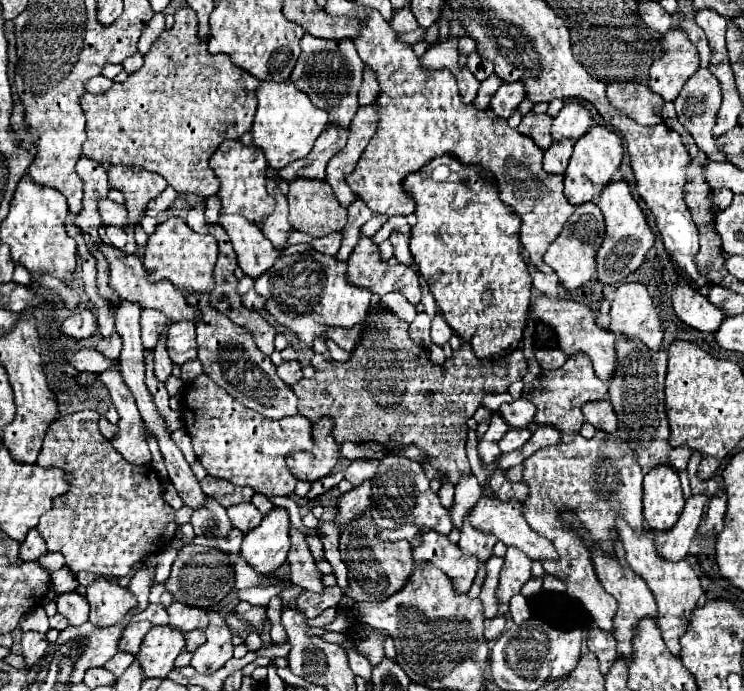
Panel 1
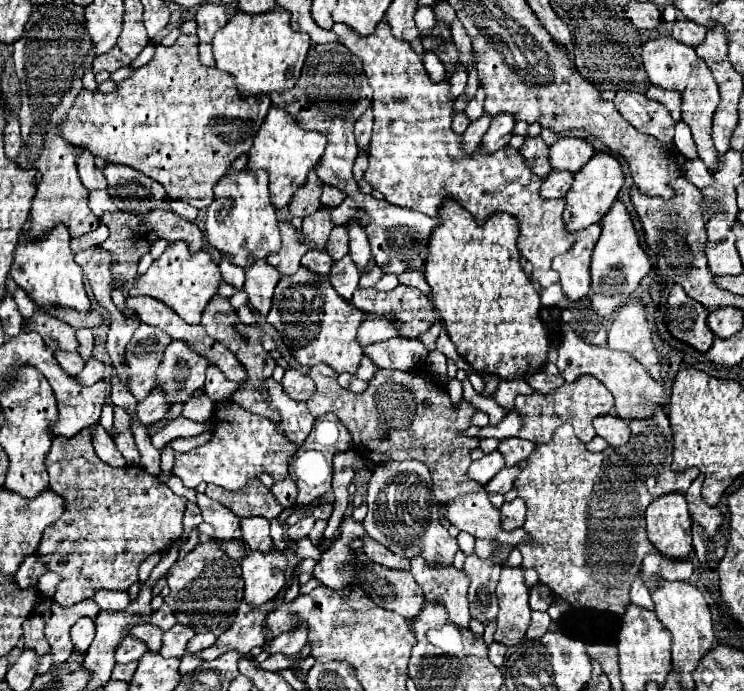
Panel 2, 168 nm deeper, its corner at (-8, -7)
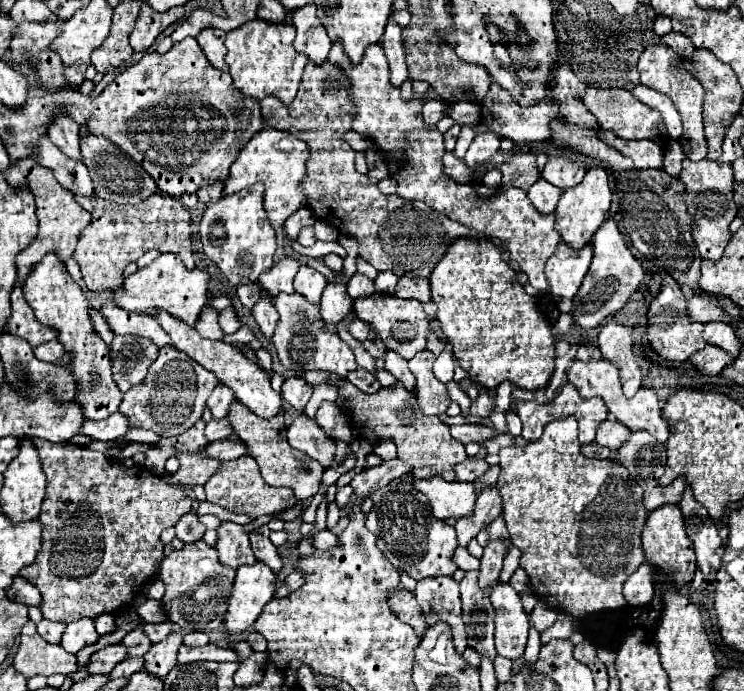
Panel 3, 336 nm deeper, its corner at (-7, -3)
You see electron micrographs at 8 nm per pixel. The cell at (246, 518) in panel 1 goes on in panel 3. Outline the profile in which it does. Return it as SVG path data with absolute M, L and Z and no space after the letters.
M251 532L249 538L251 538L251 548L253 548L255 558L259 562L263 562L263 564L269 564L269 568L275 574L279 574L281 568L283 568L283 562L281 562L281 558L277 554L277 548L271 544L271 540L261 536L261 534L255 534L255 532Z

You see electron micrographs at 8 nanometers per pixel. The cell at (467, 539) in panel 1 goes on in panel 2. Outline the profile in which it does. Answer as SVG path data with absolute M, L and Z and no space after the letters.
M470 554L466 558L464 570L472 578L472 584L468 588L470 614L486 624L486 622L494 620L498 614L498 600L496 600L494 590L496 590L498 578L500 578L502 564L498 564L492 556L478 558L476 554Z

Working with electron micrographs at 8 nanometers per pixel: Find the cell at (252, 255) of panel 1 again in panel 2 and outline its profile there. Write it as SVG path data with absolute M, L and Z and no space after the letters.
M252 258L252 264L248 264L246 268L246 282L244 282L244 290L248 292L250 298L250 306L260 312L262 316L266 316L266 312L270 310L272 304L272 294L274 294L274 286L280 280L280 272L268 264L264 258Z

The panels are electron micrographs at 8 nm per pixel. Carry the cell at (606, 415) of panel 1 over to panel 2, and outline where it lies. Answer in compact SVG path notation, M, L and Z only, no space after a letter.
M604 414L604 416L598 416L594 418L594 428L596 428L596 434L602 436L610 446L618 448L618 446L624 446L630 438L630 428L628 428L628 422L622 420L620 416L612 416L612 414Z

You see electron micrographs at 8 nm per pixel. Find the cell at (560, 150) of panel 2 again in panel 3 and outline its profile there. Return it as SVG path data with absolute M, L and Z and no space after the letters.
M565 154L549 156L549 160L541 172L541 178L545 178L549 184L553 184L561 190L577 186L583 180L583 176L585 176L585 166L581 162L573 162Z

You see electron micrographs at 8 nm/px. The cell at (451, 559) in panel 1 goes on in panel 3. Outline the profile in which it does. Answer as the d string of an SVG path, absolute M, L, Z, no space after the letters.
M437 576L433 580L419 580L415 598L423 608L427 624L445 622L453 634L453 646L457 654L465 650L465 626L461 624L461 598L459 584L449 576Z

